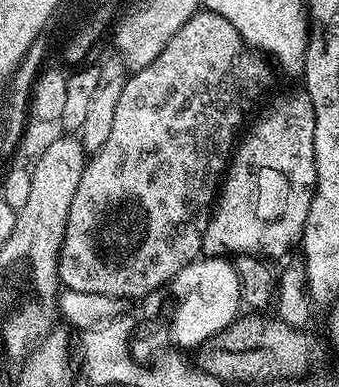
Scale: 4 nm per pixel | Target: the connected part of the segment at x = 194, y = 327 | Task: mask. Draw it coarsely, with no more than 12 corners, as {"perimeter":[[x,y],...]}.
{"perimeter":[[201,257],[185,267],[183,349],[202,346],[238,318],[236,264]]}

